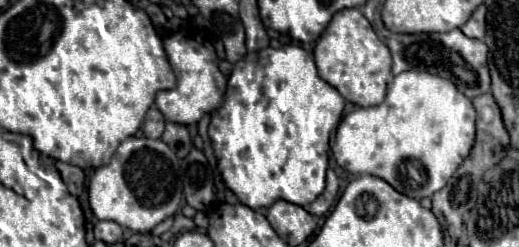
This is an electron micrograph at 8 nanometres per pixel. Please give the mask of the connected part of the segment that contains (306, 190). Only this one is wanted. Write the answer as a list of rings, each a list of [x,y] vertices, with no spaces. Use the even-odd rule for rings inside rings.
[[[283,46],[279,50],[275,48],[265,48],[265,50],[257,50],[257,52],[249,52],[245,58],[241,58],[231,76],[229,76],[229,82],[227,82],[227,94],[225,94],[225,102],[223,106],[217,110],[217,114],[211,118],[211,124],[209,124],[209,138],[211,138],[211,144],[213,144],[213,150],[215,150],[215,156],[217,156],[217,162],[219,162],[219,168],[221,168],[221,176],[223,176],[223,182],[227,184],[227,188],[237,196],[237,200],[253,210],[257,208],[267,208],[271,206],[275,200],[287,200],[287,202],[293,202],[297,206],[309,206],[323,190],[325,190],[325,170],[328,169],[329,163],[329,136],[331,136],[331,130],[337,128],[341,116],[343,116],[343,106],[345,106],[345,100],[343,96],[333,88],[329,86],[325,80],[319,78],[317,74],[317,68],[315,68],[315,60],[313,60],[313,54],[307,54],[301,46]]]

